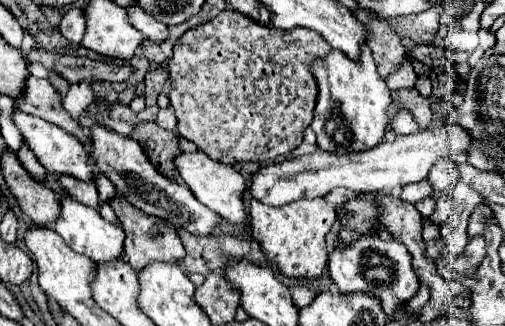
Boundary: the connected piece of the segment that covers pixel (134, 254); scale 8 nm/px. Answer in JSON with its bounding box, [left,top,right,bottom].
[111,194,185,270]

